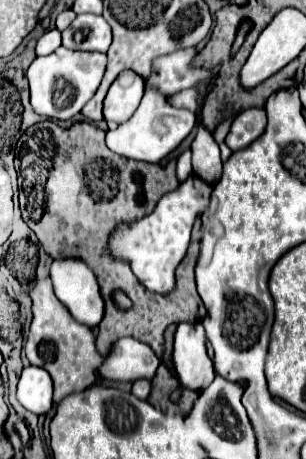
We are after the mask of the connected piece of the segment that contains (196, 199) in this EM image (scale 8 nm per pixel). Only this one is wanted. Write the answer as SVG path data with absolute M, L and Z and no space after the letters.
M190 175L186 181L178 185L176 191L162 195L150 215L136 221L120 223L112 231L106 243L106 251L110 251L112 259L128 263L132 273L148 291L158 295L172 293L176 287L176 267L186 255L194 221L206 211L210 195L212 185L200 179L198 175Z

